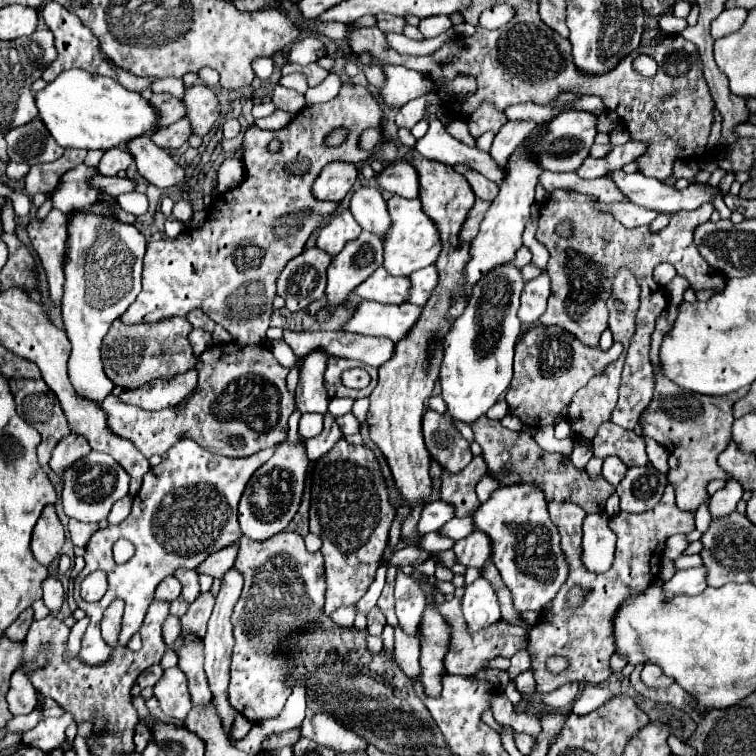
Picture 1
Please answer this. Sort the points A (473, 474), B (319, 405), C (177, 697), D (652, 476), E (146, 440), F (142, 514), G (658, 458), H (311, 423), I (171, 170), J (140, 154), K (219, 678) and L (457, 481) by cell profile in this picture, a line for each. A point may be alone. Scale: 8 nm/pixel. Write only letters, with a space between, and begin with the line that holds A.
A L
B
C
D
E
F
G
H
I J
K

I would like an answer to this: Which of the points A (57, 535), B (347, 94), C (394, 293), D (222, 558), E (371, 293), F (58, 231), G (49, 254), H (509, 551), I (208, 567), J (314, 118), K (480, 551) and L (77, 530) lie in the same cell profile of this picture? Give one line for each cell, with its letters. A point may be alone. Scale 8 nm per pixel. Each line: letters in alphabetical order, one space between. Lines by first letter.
A
B J
C E
D I
F G
H
K
L

